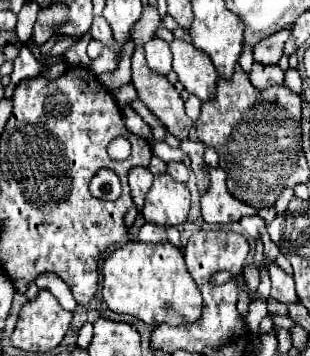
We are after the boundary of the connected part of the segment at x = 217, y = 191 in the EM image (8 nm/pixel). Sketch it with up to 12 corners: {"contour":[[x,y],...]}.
{"contour":[[204,165],[208,191],[200,195],[206,223],[256,215],[256,207],[228,195],[220,167]]}

